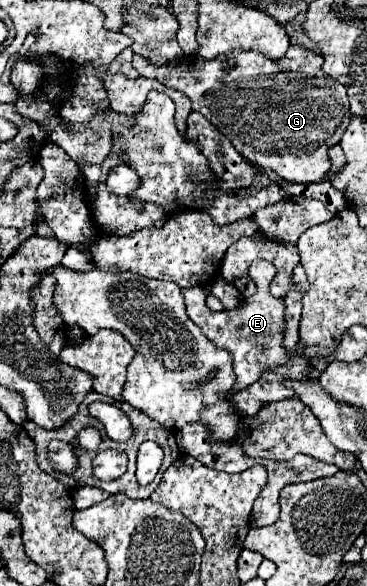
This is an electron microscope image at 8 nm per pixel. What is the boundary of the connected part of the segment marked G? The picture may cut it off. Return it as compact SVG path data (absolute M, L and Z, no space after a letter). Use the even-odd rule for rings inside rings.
M290 46L286 56L282 56L280 60L268 60L258 52L226 52L216 56L214 60L202 62L198 56L190 54L162 66L154 66L138 54L134 54L132 58L132 66L140 76L154 78L164 86L186 94L192 102L192 110L200 112L218 132L222 132L246 160L250 160L254 166L278 174L278 178L286 182L298 184L322 180L322 176L330 168L328 148L340 142L344 128L350 124L350 104L346 88L330 76L324 76L322 62L324 60L320 54L302 46Z

